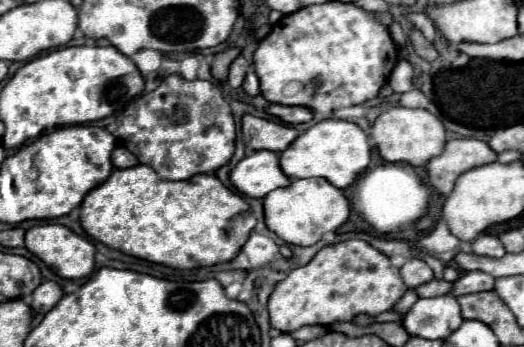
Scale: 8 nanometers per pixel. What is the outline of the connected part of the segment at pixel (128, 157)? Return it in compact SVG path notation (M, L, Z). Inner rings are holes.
M117 145L117 147L113 149L111 161L113 161L113 165L115 165L115 167L119 167L119 169L133 167L133 165L137 165L137 163L139 163L139 161L137 161L137 157L133 157L133 153L129 153L129 149L125 149L123 145Z

